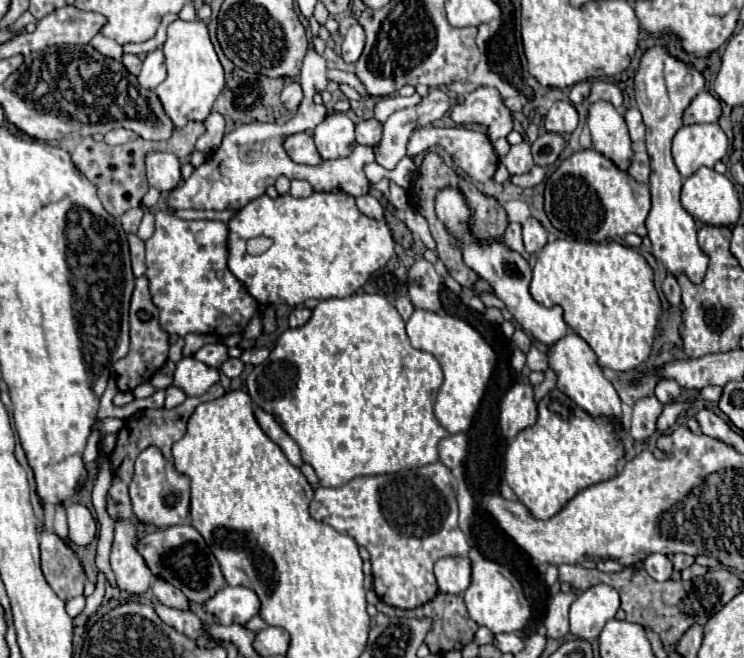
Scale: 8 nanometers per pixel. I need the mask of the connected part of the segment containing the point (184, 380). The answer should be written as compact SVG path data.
M182 358L176 364L176 372L172 376L172 386L180 388L186 396L200 396L212 384L218 382L218 370L206 366L194 358Z

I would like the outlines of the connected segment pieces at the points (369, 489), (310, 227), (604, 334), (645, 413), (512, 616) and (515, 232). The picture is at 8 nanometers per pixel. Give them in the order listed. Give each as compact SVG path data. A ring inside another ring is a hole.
M442 462L402 470L396 474L362 476L350 480L340 488L320 486L310 502L310 516L342 534L352 536L358 546L364 546L370 552L374 590L382 602L396 608L418 608L438 594L438 584L432 572L434 562L442 556L468 556L470 550L468 538L458 528L458 504L454 484L456 482L450 470Z
M314 192L308 198L292 198L290 194L270 198L260 196L246 204L230 222L230 236L228 236L228 268L230 272L246 284L248 292L260 302L260 304L288 304L288 306L300 306L308 298L326 300L326 298L344 298L360 290L372 272L382 268L394 254L394 240L388 232L388 226L384 220L374 220L364 216L358 208L352 196L344 192L326 194L326 192ZM256 236L268 236L274 238L274 244L270 250L266 250L260 256L250 256L246 252L246 242Z
M548 242L536 256L530 294L536 302L544 306L562 306L566 324L588 342L588 346L596 352L598 364L602 368L610 368L614 372L630 372L648 360L662 308L658 292L654 288L654 272L648 266L646 258L634 248L622 246L618 242Z
M656 396L640 398L632 406L632 424L630 424L630 436L634 440L646 440L648 436L654 434L656 430L656 420L662 412L662 404L658 402Z
M486 558L480 562L472 562L472 584L464 592L464 602L470 618L478 626L490 628L494 634L518 632L526 626L531 617L531 606L520 581L506 567Z
M510 224L506 234L504 234L504 244L510 248L510 250L516 250L518 254L522 254L526 260L530 260L530 254L524 250L524 244L522 244L522 232L520 232L520 224Z

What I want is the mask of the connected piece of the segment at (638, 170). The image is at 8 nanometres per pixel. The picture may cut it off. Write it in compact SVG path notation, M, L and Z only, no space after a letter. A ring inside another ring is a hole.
M634 152L632 156L632 162L630 162L630 168L628 168L628 174L632 178L636 178L638 182L644 182L648 184L648 174L650 174L650 158L646 152Z

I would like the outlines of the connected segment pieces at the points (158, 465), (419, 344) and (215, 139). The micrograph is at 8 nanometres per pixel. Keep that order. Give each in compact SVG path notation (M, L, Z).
M148 446L136 458L136 472L128 486L128 494L132 500L132 510L144 524L154 524L158 528L186 524L190 516L190 478L180 474L172 462L168 462L160 448Z
M414 310L414 314L406 322L406 332L412 346L416 350L432 354L444 370L444 382L434 404L434 414L438 422L452 434L468 432L474 412L478 410L478 404L484 396L492 368L496 364L494 350L480 336L480 332L464 320L458 320L454 316L440 316L428 310Z
M212 112L206 122L206 132L196 140L196 150L200 152L214 152L220 148L220 142L224 138L224 118L218 112Z

